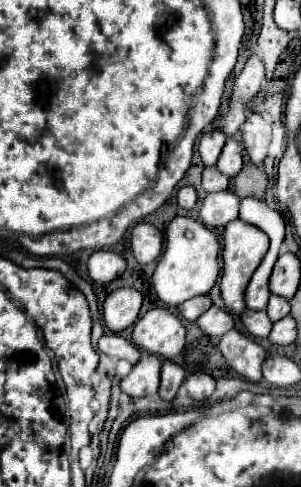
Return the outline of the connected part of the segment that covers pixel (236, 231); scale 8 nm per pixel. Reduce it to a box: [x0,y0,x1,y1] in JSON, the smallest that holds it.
[220,219,268,315]

